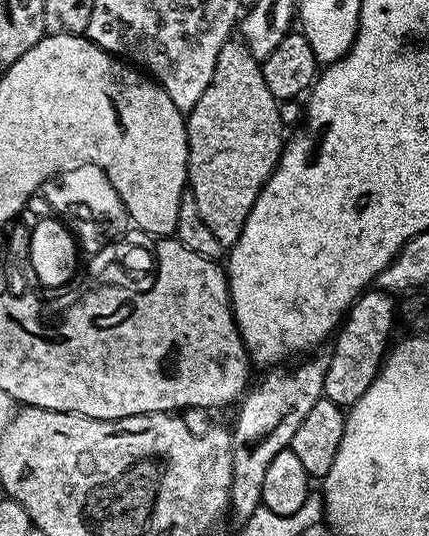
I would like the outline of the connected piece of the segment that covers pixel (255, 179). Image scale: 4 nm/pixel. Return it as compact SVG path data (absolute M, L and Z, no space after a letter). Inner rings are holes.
M230 37L224 48L220 48L212 84L204 88L204 96L196 100L196 108L188 111L185 119L188 192L196 196L196 208L200 208L200 216L204 219L204 224L208 224L208 229L216 235L216 240L220 240L223 248L232 247L236 240L240 240L240 232L244 232L244 220L248 220L248 212L252 212L256 196L260 196L264 184L272 176L284 145L284 123L279 99L268 92L268 84L264 84L262 64L256 60L256 56L252 56L241 37Z

